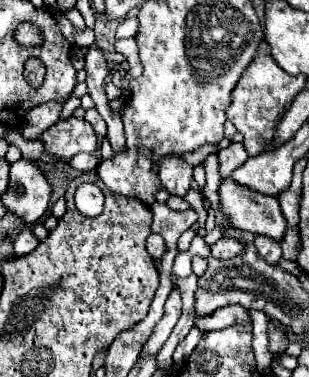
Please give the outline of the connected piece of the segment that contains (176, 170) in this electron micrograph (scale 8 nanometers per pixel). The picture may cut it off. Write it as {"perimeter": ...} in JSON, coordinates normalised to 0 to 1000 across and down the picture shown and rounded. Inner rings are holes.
{"perimeter":[[[531,416],[531,427],[518,427],[511,475],[550,517],[595,523],[615,501],[621,438],[608,438],[583,416]]]}

